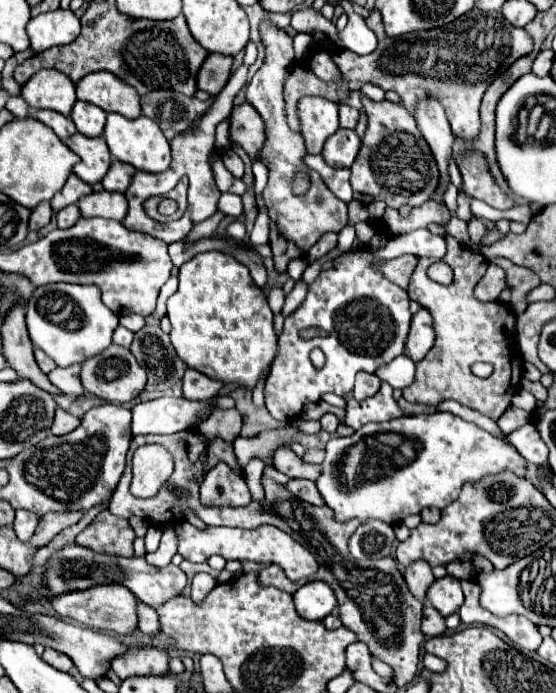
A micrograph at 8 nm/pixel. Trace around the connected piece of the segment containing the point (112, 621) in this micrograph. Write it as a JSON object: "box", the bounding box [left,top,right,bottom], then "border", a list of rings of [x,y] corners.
{"box":[52,584,138,634],"border":[[[105,584],[82,590],[82,592],[68,592],[62,596],[52,598],[52,606],[60,616],[68,616],[80,624],[98,630],[112,630],[116,634],[132,634],[138,628],[138,614],[136,614],[138,600],[128,588],[121,584]]]}

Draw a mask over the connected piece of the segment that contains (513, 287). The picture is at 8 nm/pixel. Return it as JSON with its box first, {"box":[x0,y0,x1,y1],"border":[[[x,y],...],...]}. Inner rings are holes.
{"box":[490,258,540,314],"border":[[[492,258],[490,260],[492,264],[504,268],[506,272],[506,280],[508,280],[508,286],[510,286],[510,306],[516,314],[524,312],[524,308],[528,306],[526,302],[526,296],[530,292],[530,288],[534,286],[540,286],[540,278],[536,272],[528,270],[528,268],[522,268],[522,266],[516,266],[512,264],[508,258]]]}

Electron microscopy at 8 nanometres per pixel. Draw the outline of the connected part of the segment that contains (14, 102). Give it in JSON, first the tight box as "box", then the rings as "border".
{"box":[6,94,28,118],"border":[[[18,94],[18,96],[12,96],[8,102],[6,102],[6,108],[16,116],[16,118],[26,118],[28,116],[28,104],[24,102],[24,98]]]}

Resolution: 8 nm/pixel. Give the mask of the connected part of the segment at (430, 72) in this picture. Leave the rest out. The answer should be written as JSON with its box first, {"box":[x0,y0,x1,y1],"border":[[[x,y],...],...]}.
{"box":[284,8,532,140],"border":[[[474,8],[466,16],[456,18],[446,28],[424,30],[398,38],[390,38],[384,34],[384,24],[378,12],[372,12],[366,24],[378,36],[378,48],[366,56],[358,56],[346,50],[332,50],[332,60],[342,74],[338,82],[324,82],[316,78],[308,66],[292,66],[292,72],[284,82],[286,120],[292,130],[300,132],[296,118],[296,102],[302,96],[322,96],[330,98],[332,102],[342,102],[348,98],[350,92],[360,90],[366,82],[370,82],[384,90],[392,88],[394,92],[398,92],[402,104],[410,112],[414,112],[416,104],[422,98],[438,98],[446,108],[446,116],[452,124],[454,136],[472,140],[480,130],[478,110],[486,88],[520,56],[532,52],[532,38],[524,28],[512,26],[502,16],[502,12],[480,12],[480,8]]]}

